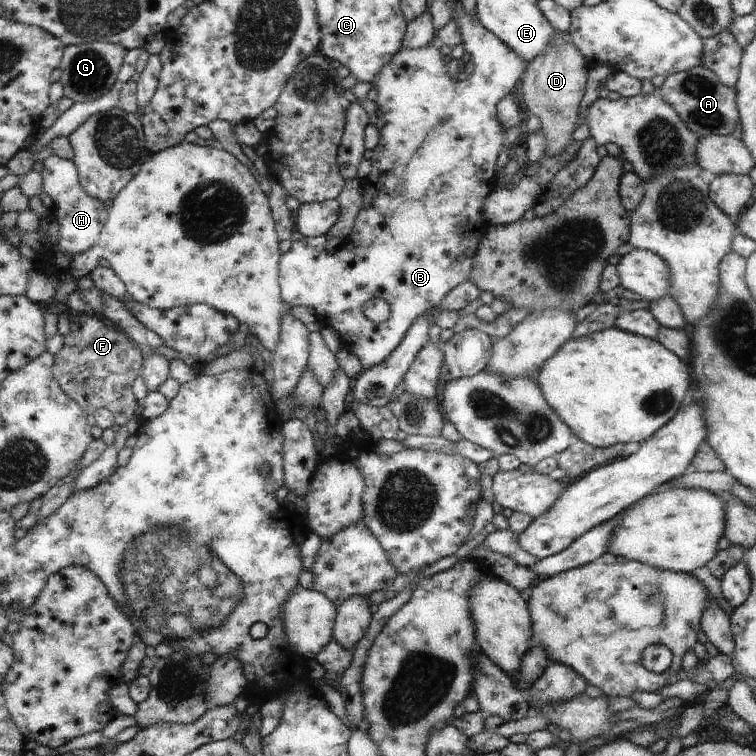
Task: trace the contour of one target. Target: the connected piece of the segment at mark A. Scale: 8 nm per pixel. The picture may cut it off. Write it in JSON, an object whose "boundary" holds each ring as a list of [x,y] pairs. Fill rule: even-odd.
{"boundary":[[[701,66],[667,75],[657,92],[698,137],[731,136],[735,123],[739,122],[735,90],[723,86],[713,72]]]}

